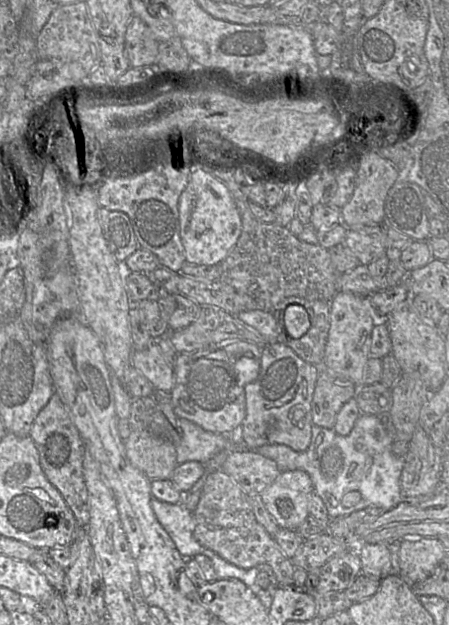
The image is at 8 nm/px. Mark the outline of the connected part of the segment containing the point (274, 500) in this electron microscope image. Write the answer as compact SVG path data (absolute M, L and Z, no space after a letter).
M293 470L281 472L260 495L280 528L296 530L309 516L308 504L315 493L310 476Z

